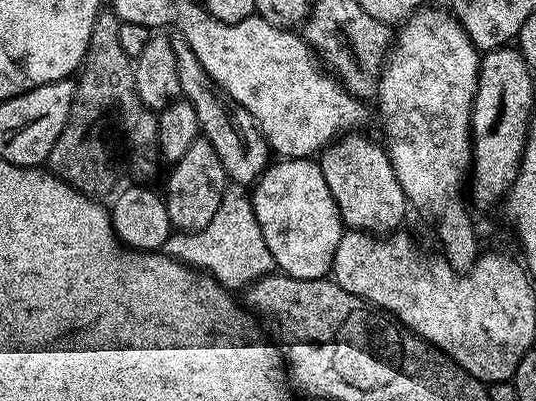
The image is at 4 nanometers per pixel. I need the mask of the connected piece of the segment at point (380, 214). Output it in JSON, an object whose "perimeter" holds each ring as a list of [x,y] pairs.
{"perimeter":[[[362,133],[343,134],[330,146],[322,148],[320,164],[324,180],[339,207],[342,222],[349,230],[385,237],[401,228],[398,226],[406,215],[408,200],[400,181],[396,181],[385,146],[358,134]]]}

